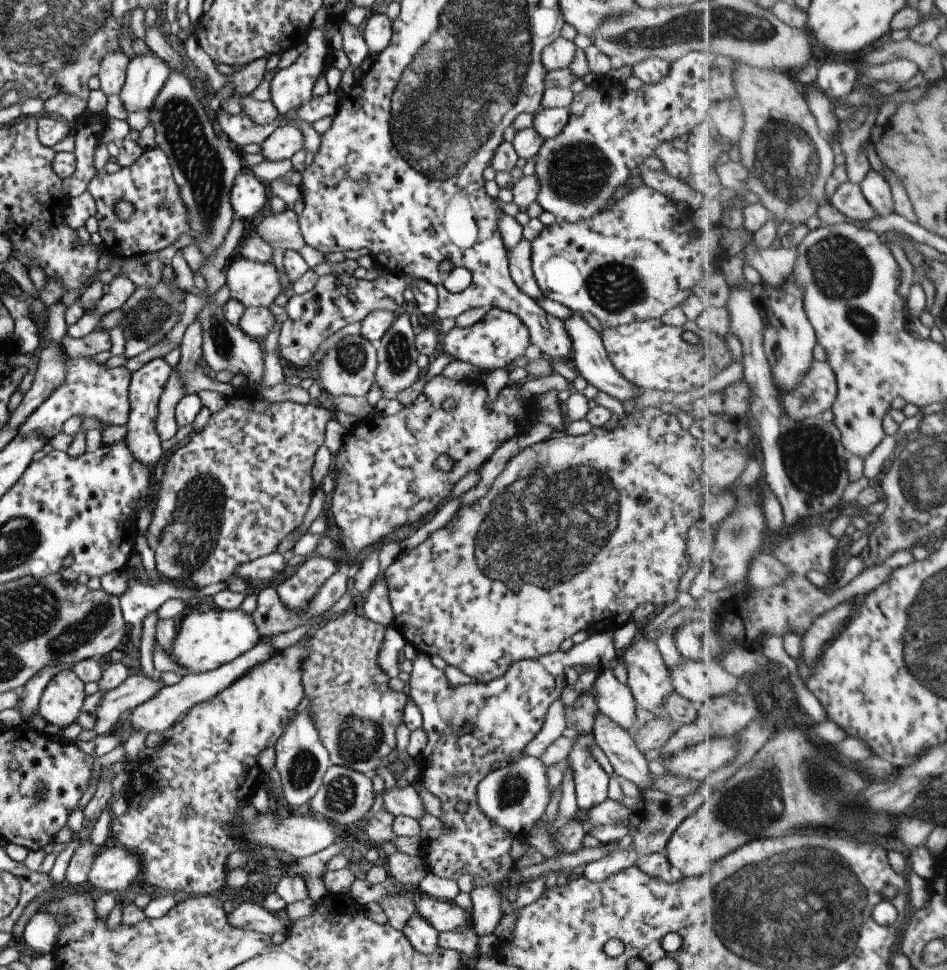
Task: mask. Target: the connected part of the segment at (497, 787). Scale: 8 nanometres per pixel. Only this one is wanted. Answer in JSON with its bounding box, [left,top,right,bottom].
[476,755,552,837]

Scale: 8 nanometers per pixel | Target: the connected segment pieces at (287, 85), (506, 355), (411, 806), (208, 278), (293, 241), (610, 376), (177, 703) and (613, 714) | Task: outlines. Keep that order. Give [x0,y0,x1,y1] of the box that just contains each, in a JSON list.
[[268,19,341,116],[437,307,530,373],[382,783,426,821],[201,218,244,295],[256,209,306,251],[562,311,639,403],[122,642,276,734],[593,669,636,730]]

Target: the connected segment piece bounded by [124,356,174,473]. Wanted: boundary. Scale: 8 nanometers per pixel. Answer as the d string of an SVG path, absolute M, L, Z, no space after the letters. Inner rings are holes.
M156 356L156 358L151 358L150 361L142 365L139 370L132 373L132 378L130 378L129 386L129 396L128 404L130 404L130 414L129 420L127 422L128 434L124 438L124 444L128 446L128 450L132 452L132 456L142 462L148 472L154 472L156 464L162 456L162 440L158 436L158 431L156 430L156 420L158 416L158 405L162 392L164 392L164 387L170 374L172 374L172 366L164 361L164 357Z

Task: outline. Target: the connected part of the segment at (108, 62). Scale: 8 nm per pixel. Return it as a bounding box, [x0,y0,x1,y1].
[97,47,129,96]

